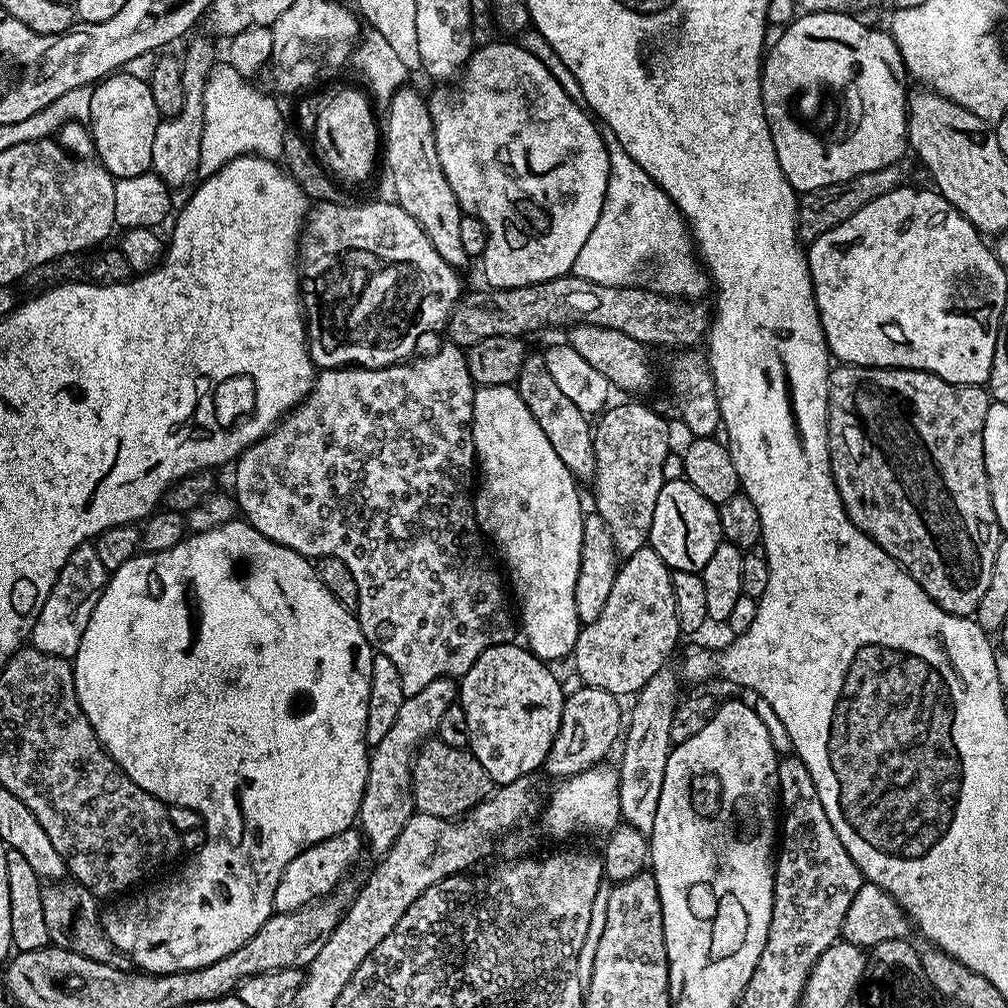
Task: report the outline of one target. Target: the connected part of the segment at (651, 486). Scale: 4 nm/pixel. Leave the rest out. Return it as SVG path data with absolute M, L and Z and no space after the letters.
M626 402L611 405L599 417L593 431L595 455L594 510L606 521L617 555L628 559L648 544L653 525L654 504L666 479L670 458L669 421L644 404Z

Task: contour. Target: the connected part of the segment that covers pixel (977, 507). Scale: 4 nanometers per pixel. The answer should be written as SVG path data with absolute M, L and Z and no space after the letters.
M840 364L826 376L826 459L832 467L832 483L842 498L842 506L850 522L854 522L856 530L864 533L867 539L882 546L882 550L886 550L892 560L897 560L938 607L954 616L971 617L978 602L982 602L982 594L986 594L986 585L990 583L990 573L994 570L994 554L998 551L1002 535L994 514L982 446L982 430L990 403L989 393L984 391L980 386L951 384L933 372L919 372L913 368L860 368L857 364Z

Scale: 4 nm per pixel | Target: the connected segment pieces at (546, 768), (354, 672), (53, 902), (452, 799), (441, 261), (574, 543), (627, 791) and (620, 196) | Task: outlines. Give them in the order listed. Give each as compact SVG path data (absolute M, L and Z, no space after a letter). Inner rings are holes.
M587 686L565 699L562 722L558 726L558 734L554 734L550 754L546 754L544 759L543 771L556 776L555 778L567 778L582 774L587 768L599 765L601 763L600 759L615 744L616 748L618 741L621 739L620 704L621 701L614 694Z
M235 518L229 521L228 524L220 525L205 532L193 532L185 535L184 539L179 540L170 550L138 554L134 558L130 558L130 562L118 566L118 570L109 575L108 585L104 587L102 598L98 598L98 606L94 606L94 614L90 614L90 622L82 634L78 654L74 657L76 697L80 703L80 709L87 714L90 726L94 726L102 746L112 755L112 761L123 772L127 773L130 779L135 780L142 791L150 793L151 796L156 796L169 806L177 804L178 806L190 806L190 810L198 810L202 827L206 833L206 843L200 847L199 852L195 853L193 860L196 861L193 864L186 865L177 874L176 880L180 884L168 880L165 883L160 882L155 885L156 894L164 894L164 896L156 896L156 912L148 912L148 965L143 969L145 973L167 974L169 972L187 972L190 968L205 968L213 964L219 957L230 954L232 949L236 948L236 936L244 936L247 940L254 938L254 934L263 926L265 919L273 915L274 890L282 878L284 867L290 862L294 862L294 858L298 858L298 854L302 854L302 850L306 850L326 838L334 838L334 834L342 834L346 828L351 828L357 823L362 794L366 790L366 774L368 773L368 758L370 755L369 745L366 742L366 710L370 698L370 670L372 669L372 657L374 655L374 649L368 644L357 617L357 613L353 609L342 606L342 602L338 602L338 598L334 598L334 594L330 594L330 590L326 590L326 586L322 586L322 582L316 577L315 567L305 557L300 556L294 550L282 547L281 544L274 543L270 538L266 538L240 518ZM299 696L308 705L301 712L295 712L292 709L292 700L298 699Z
M52 882L42 894L42 910L45 911L46 930L49 941L55 947L82 954L82 958L94 958L106 966L127 969L130 961L124 953L118 951L104 930L102 908L99 908L97 897L82 885L75 882Z
M428 738L416 751L416 759L412 762L412 802L415 811L456 820L488 799L493 791L490 774L482 770L482 762L478 762L468 748L446 746L446 742Z
M340 202L321 203L317 207L320 209L317 212L315 209L311 213L306 224L306 232L307 236L309 232L309 236L308 245L305 248L303 245L302 248L302 303L306 317L308 353L313 364L320 370L351 367L388 368L391 364L407 361L413 355L411 352L415 350L416 343L427 332L432 332L435 328L443 329L447 325L448 317L452 315L452 310L462 295L462 289L460 289L461 273L450 267L446 258L442 258L442 254L438 254L438 250L434 250L434 246L430 246L430 238L426 238L422 226L418 226L418 222L414 222L414 218L410 218L410 214L406 214L406 210L402 210L399 204L395 202L389 202L389 204L360 204L357 208L343 208L342 205L343 203ZM332 224L340 225L337 226L336 233L332 237L328 237L328 231L331 230Z
M511 384L476 388L476 397L472 403L472 445L476 448L476 462L478 465L478 487L474 492L476 521L481 533L491 543L492 540L496 543L496 548L500 551L505 566L508 567L508 576L512 579L512 588L516 591L517 602L520 603L518 624L522 629L522 640L524 636L525 641L523 640L523 643L528 651L533 652L538 659L545 662L560 660L563 656L571 657L576 651L576 639L582 627L578 618L578 610L574 610L574 582L578 582L578 566L582 554L582 522L586 515L585 509L580 509L580 492L576 489L578 481L575 476L570 474L570 470L566 470L566 462L562 462L562 458L558 458L558 454L554 454L554 446L550 446L546 434L542 434L542 426L538 426L534 414L530 414L530 410L526 408L526 403L519 397L515 387Z
M670 666L658 670L646 682L646 686L640 688L640 691L633 699L633 706L630 712L630 720L626 722L626 733L622 742L622 754L620 756L620 765L617 765L616 771L619 774L619 812L621 819L636 828L638 832L650 836L654 828L655 815L658 812L658 801L662 794L662 778L665 777L666 762L669 760L669 754L672 749L672 739L670 738L670 723L673 722L673 712L680 700L678 694L679 677L675 676Z
M604 132L604 144L608 147L608 185L602 202L602 214L598 214L598 222L594 222L594 230L590 230L590 238L586 238L578 258L574 258L571 275L598 282L602 286L649 288L664 296L683 295L683 290L690 284L687 275L700 266L694 255L694 241L687 221L672 199L653 182L650 174L646 174L646 170L642 170L642 166L638 166L626 150L622 150L622 142L618 142L612 132ZM676 271L683 275L678 276Z

